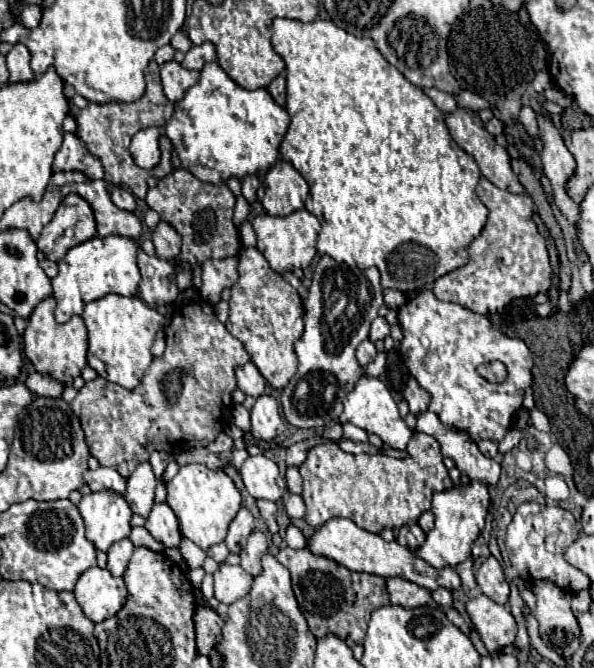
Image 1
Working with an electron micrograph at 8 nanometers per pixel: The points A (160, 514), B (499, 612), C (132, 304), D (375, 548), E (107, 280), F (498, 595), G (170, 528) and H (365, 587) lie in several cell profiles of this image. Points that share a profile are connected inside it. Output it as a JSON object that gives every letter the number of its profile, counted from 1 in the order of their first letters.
{"A":1,"B":2,"C":3,"D":4,"E":5,"F":6,"G":1,"H":7}

